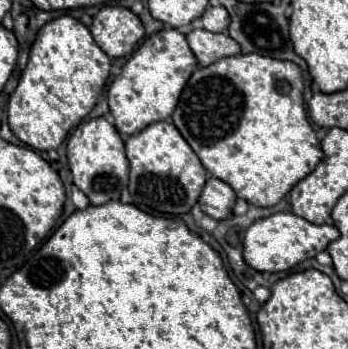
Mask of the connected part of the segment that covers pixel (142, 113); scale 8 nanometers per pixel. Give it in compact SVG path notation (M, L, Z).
M165 28L151 34L125 62L121 74L111 82L107 90L109 110L119 134L131 136L153 122L167 120L173 114L179 96L195 68L197 58L193 56L185 36L179 30Z

